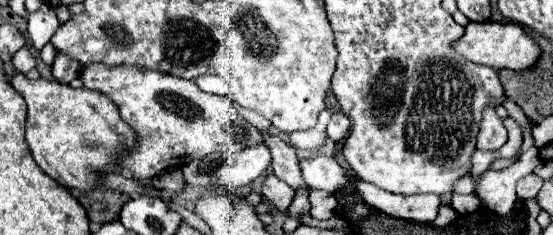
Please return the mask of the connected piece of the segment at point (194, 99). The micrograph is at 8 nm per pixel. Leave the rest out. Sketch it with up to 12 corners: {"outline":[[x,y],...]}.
{"outline":[[84,66],[138,146],[150,180],[176,158],[262,142],[226,96],[136,66]]}

